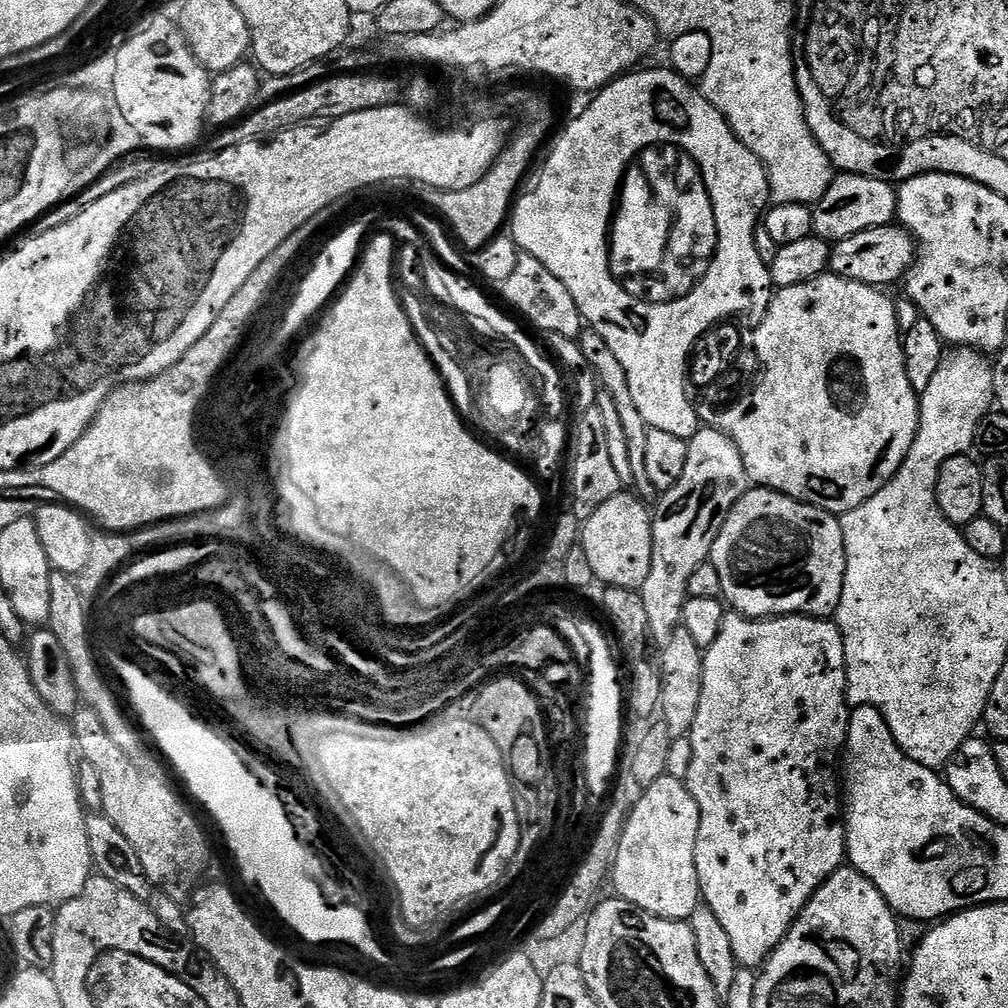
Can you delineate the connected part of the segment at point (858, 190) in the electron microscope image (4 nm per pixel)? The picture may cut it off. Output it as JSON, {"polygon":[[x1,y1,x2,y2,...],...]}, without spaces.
{"polygon":[[851,174,837,175,824,197,812,208,812,231,826,241,835,242,871,228,892,224,897,219,896,194,897,189,887,180]]}

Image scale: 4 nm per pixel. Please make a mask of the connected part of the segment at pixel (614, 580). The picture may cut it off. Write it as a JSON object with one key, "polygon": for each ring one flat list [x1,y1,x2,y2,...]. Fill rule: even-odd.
{"polygon":[[621,494,610,498,610,502,605,502,603,506,598,506,594,514,590,514,588,520,582,524,582,545,589,558,590,569,593,571,595,579,602,582,601,585,613,588,639,589,641,584,646,582,650,574,650,562,652,561,652,512,639,495]]}

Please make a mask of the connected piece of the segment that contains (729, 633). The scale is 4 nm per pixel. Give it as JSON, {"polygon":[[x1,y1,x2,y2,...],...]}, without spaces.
{"polygon":[[728,614,714,642,704,652,704,677,698,706,698,718,690,733,694,758,690,758,687,786,694,802,698,802,700,825,696,843,696,869,703,903,722,922,730,934,730,946,741,968,759,969,792,929,800,911,812,895,841,868,846,860,844,821,842,819,842,784,838,779,838,765,842,760,844,743,848,737,848,679,844,665,844,643,840,628,831,619,814,616,774,616,770,620,750,620,747,616]]}

